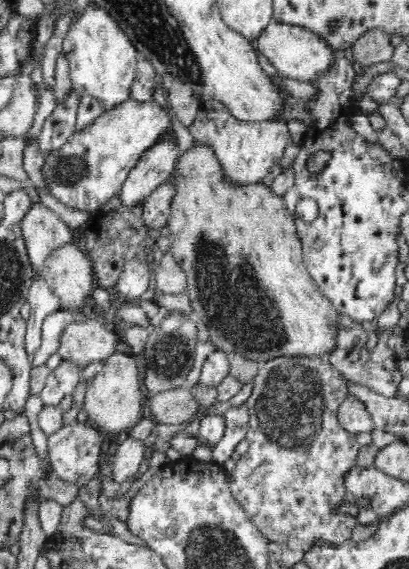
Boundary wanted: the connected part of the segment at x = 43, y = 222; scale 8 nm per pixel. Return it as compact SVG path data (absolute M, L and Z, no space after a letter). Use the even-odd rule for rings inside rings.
M41 202L33 204L33 210L23 220L23 233L35 270L54 250L74 241L74 232Z

